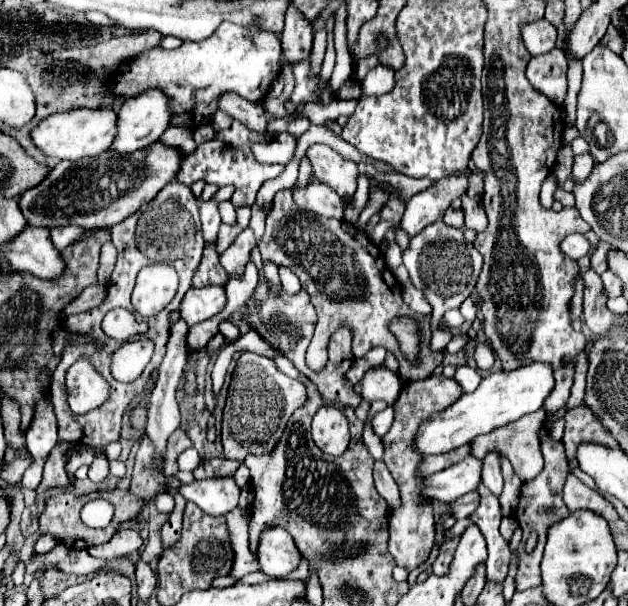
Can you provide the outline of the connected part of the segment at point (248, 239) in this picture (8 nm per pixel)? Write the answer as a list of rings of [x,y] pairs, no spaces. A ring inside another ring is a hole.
[[[246,227],[246,229],[236,237],[236,241],[222,253],[220,263],[222,263],[222,267],[226,269],[226,273],[228,273],[232,279],[242,279],[246,261],[250,260],[250,252],[255,246],[256,237],[254,236],[254,231],[252,231],[250,227]]]

